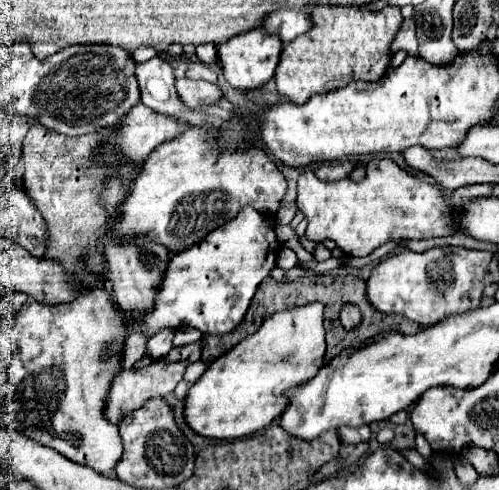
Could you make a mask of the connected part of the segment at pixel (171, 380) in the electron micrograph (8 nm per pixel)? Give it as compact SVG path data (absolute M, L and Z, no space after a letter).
M187 344L187 346L171 348L171 352L165 358L153 360L145 368L125 368L121 374L117 374L115 384L111 384L111 396L107 398L107 418L117 424L119 420L123 420L123 416L127 416L127 412L139 408L147 398L167 396L169 390L173 390L179 384L179 380L183 378L185 366L199 358L201 358L199 344Z

